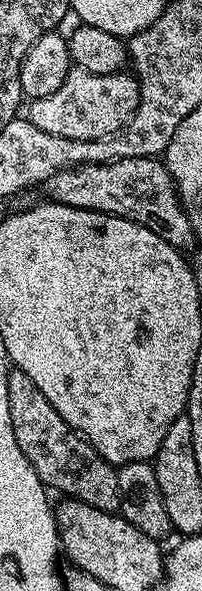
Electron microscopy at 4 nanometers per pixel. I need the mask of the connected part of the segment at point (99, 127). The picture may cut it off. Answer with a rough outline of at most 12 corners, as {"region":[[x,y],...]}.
{"region":[[71,66],[33,100],[44,133],[91,143],[138,108],[138,80]]}

